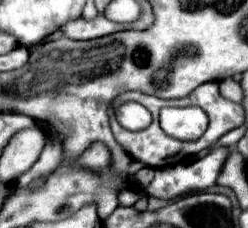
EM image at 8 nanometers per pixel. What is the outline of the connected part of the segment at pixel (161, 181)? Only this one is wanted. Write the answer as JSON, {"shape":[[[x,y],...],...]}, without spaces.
{"shape":[[[216,148],[206,158],[194,160],[192,164],[158,168],[154,180],[146,188],[146,194],[160,200],[174,200],[178,196],[214,186],[228,152],[230,148]]]}

